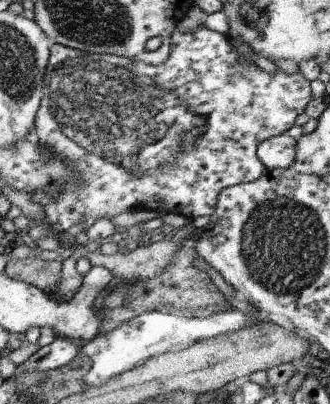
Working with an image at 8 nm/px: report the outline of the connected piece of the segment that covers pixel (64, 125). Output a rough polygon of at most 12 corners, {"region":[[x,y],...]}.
{"region":[[204,24],[147,65],[52,43],[54,235],[193,220],[260,178],[311,83]]}

